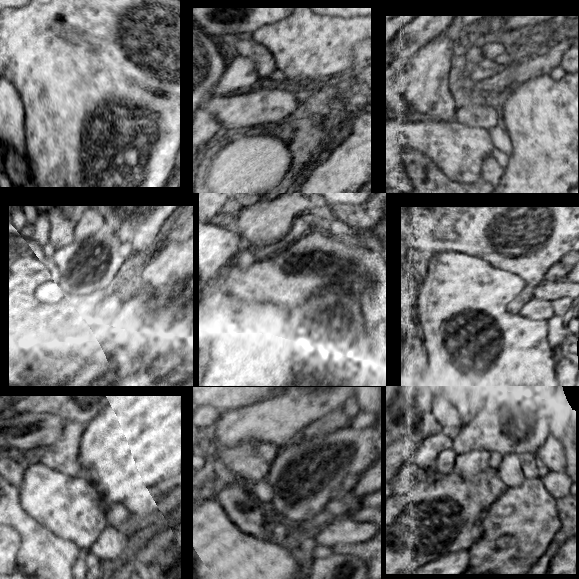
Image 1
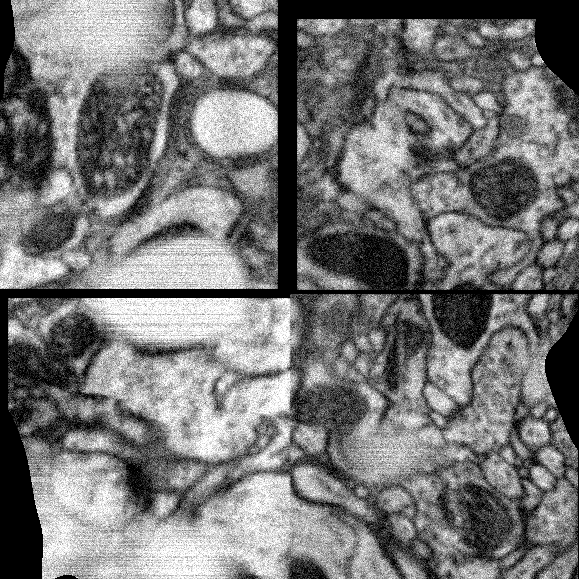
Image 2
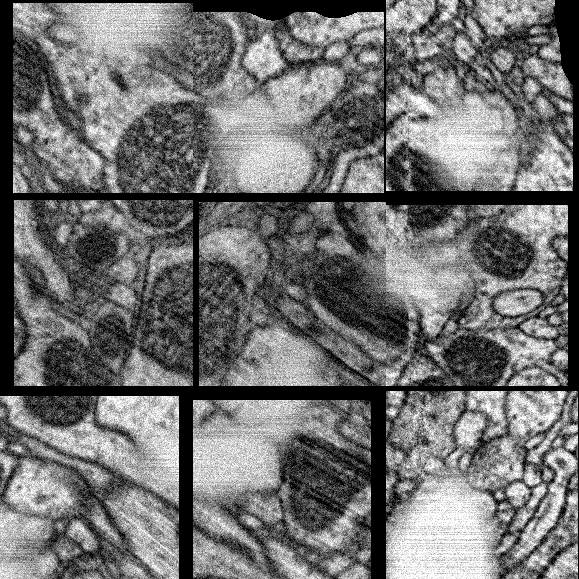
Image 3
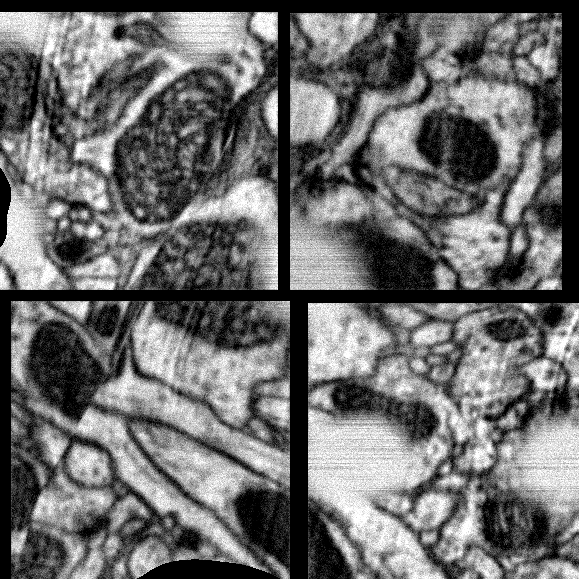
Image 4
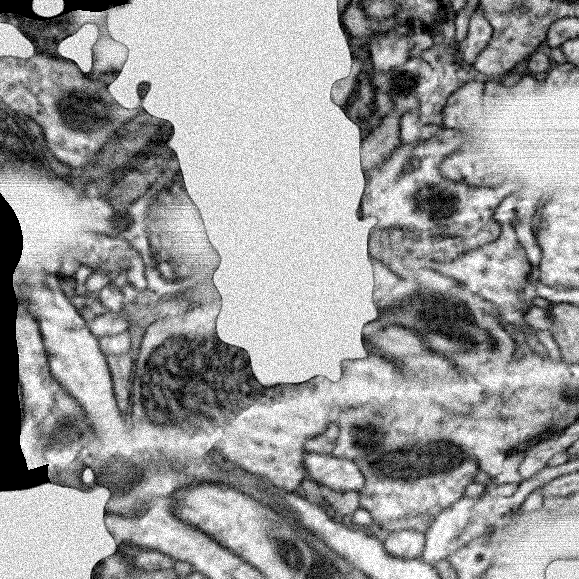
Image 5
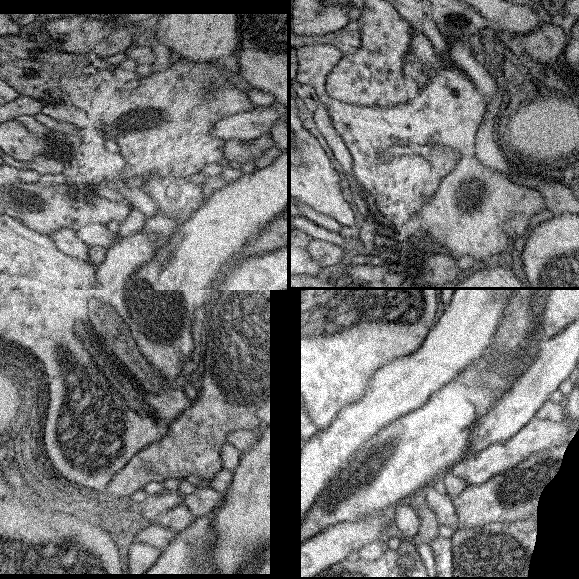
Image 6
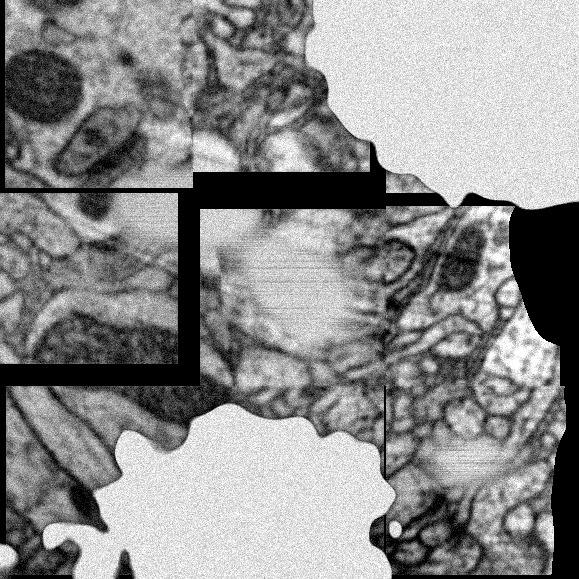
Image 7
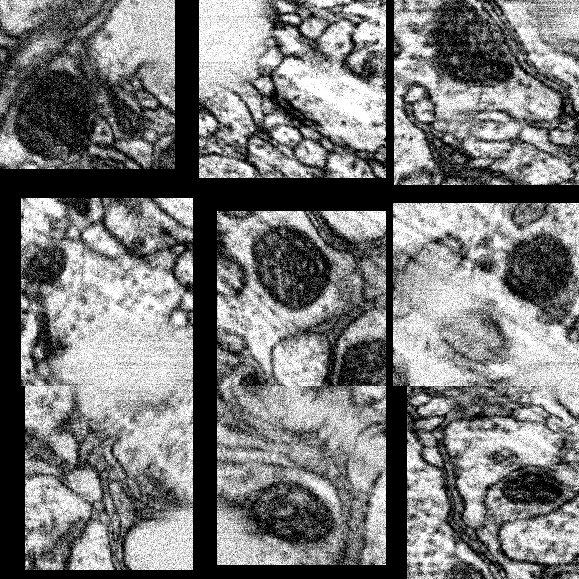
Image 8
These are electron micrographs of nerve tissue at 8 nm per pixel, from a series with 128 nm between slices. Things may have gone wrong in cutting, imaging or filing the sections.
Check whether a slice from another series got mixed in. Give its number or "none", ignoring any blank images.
none

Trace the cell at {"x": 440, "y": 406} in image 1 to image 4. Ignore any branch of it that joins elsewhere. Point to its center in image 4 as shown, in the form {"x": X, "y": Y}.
{"x": 543, "y": 375}

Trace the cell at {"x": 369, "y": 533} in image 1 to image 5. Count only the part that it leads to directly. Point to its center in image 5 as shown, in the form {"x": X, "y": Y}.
{"x": 407, "y": 543}

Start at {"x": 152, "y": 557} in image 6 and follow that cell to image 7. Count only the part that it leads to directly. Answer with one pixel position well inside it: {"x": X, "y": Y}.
{"x": 9, "y": 313}

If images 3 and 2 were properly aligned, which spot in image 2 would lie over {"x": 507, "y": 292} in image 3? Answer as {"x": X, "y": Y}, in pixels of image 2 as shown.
{"x": 505, "y": 239}

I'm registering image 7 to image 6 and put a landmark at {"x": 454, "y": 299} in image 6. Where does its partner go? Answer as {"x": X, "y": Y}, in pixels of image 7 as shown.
{"x": 13, "y": 337}

